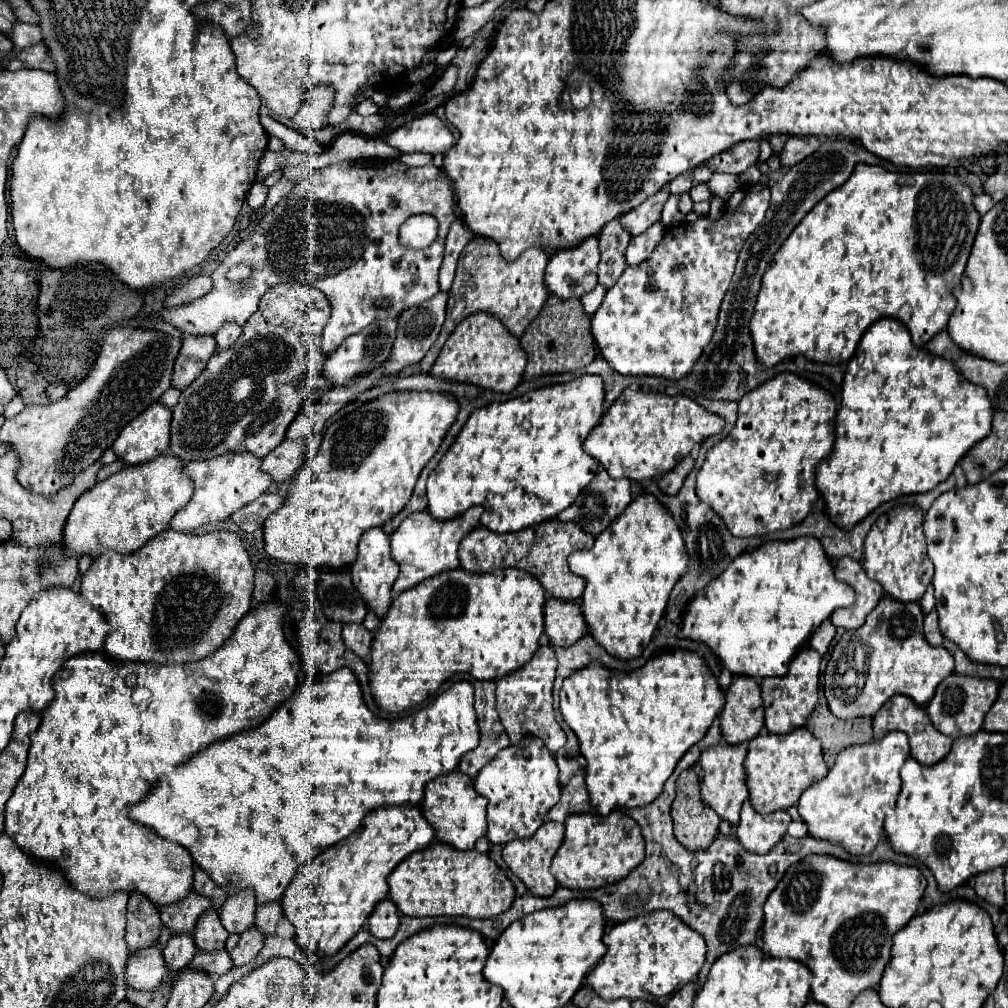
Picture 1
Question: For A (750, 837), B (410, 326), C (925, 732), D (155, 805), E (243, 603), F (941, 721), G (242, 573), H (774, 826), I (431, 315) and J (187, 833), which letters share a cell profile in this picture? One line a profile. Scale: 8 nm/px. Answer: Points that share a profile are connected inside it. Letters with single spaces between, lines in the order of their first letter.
A H
B I
C
D J
E G
F

